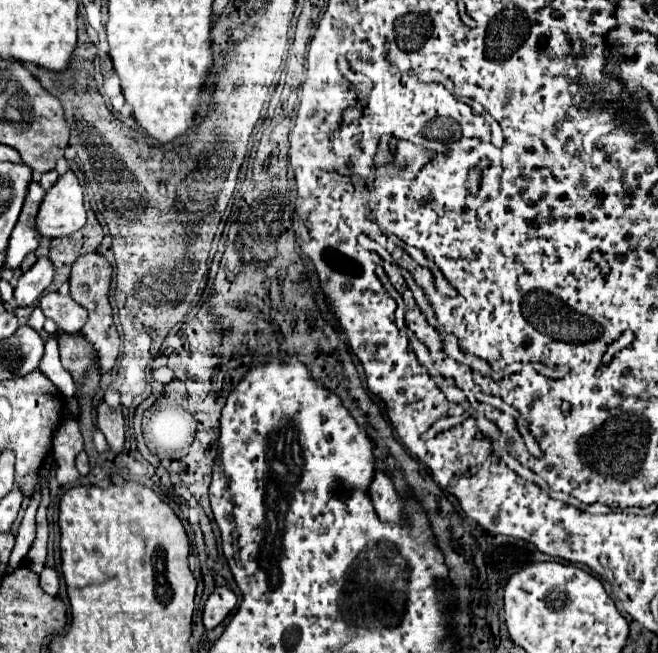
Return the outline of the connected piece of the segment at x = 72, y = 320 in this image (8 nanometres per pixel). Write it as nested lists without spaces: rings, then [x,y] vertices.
[[[60,290],[48,292],[40,298],[40,306],[46,314],[46,318],[52,318],[60,330],[64,332],[78,332],[82,330],[84,322],[88,320],[88,312],[84,306],[80,306],[70,292],[62,294]]]

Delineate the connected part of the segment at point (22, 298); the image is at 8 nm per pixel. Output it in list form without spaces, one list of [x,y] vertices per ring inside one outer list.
[[[46,256],[38,258],[36,264],[18,278],[18,284],[14,288],[16,306],[28,306],[36,302],[42,296],[42,292],[52,284],[52,278],[54,264]]]

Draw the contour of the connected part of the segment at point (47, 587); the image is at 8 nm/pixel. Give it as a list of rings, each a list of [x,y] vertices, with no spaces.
[[[46,566],[46,568],[42,570],[42,574],[40,574],[40,586],[42,586],[44,592],[48,592],[48,594],[52,594],[52,596],[58,594],[58,588],[60,588],[60,576],[58,576],[56,568]]]

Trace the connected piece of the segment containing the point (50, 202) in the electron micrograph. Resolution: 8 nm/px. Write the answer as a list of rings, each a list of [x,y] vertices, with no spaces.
[[[72,170],[58,178],[46,192],[40,212],[36,216],[36,232],[46,238],[64,238],[86,224],[86,210],[82,204],[82,188]]]

